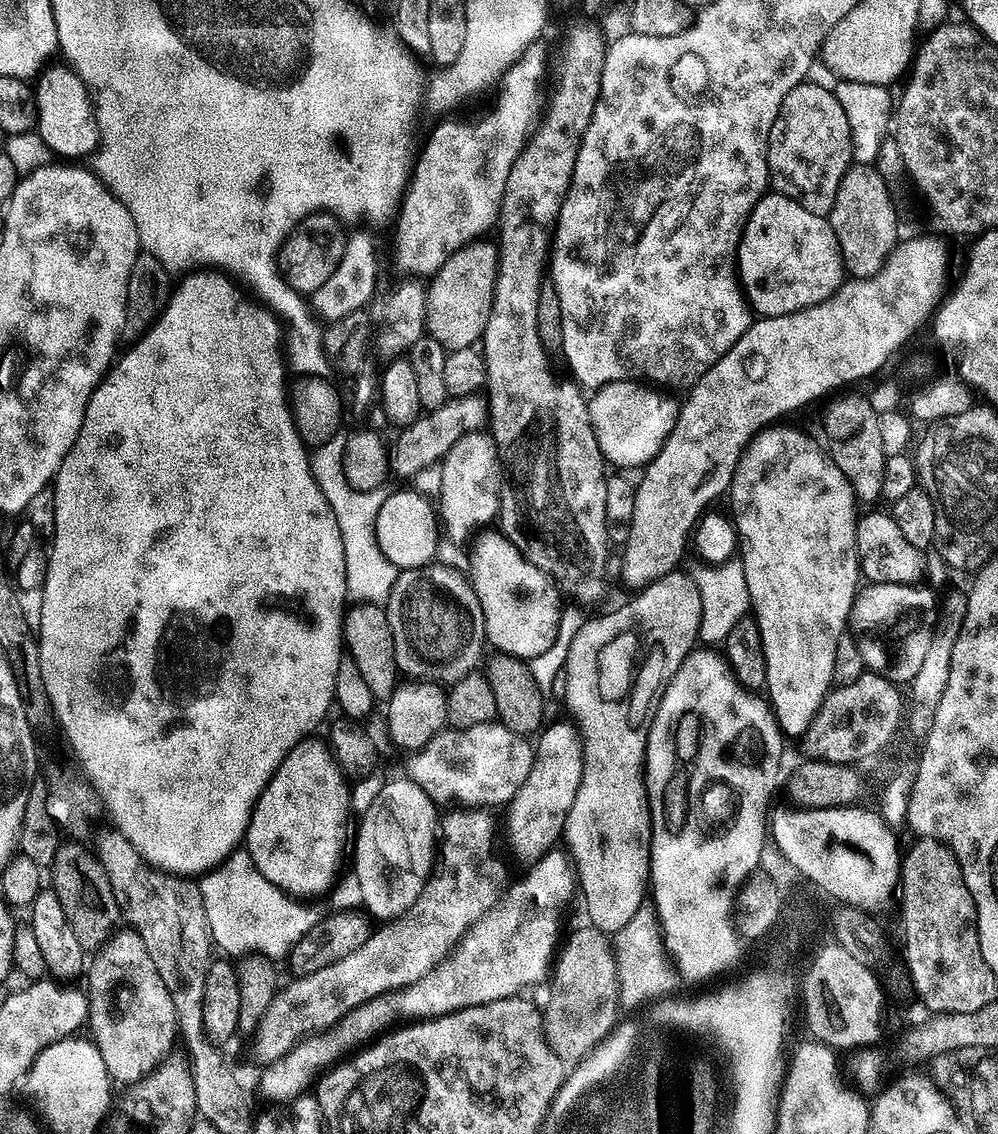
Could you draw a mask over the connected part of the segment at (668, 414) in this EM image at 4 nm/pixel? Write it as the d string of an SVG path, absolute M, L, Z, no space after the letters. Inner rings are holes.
M638 380L610 382L591 393L588 400L590 422L594 426L598 446L609 465L617 464L620 470L639 469L647 466L658 450L662 450L680 413L678 400L667 394L672 395L664 390L657 391L655 387Z

